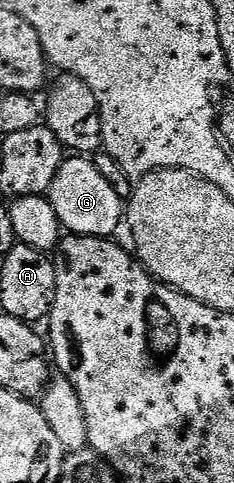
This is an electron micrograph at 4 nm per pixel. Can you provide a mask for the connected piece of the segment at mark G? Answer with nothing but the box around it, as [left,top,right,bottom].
[49,154,125,238]

